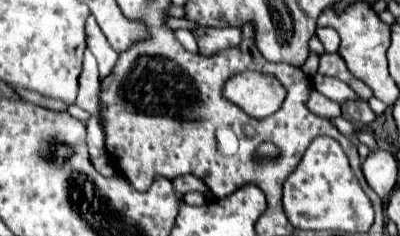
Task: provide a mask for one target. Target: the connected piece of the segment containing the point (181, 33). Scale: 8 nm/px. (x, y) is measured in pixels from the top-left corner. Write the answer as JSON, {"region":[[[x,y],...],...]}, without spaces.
{"region":[[[177,29],[177,31],[175,31],[175,37],[177,37],[177,41],[179,41],[187,51],[197,53],[197,41],[195,41],[195,37],[193,37],[191,31],[187,31],[187,29]]]}

